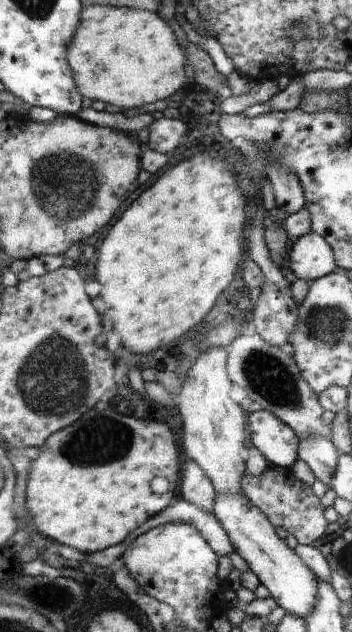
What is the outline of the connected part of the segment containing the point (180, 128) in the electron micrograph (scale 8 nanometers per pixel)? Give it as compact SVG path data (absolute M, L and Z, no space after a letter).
M166 117L156 119L148 128L150 134L147 144L159 153L172 152L186 132L186 124L182 120L168 120Z

